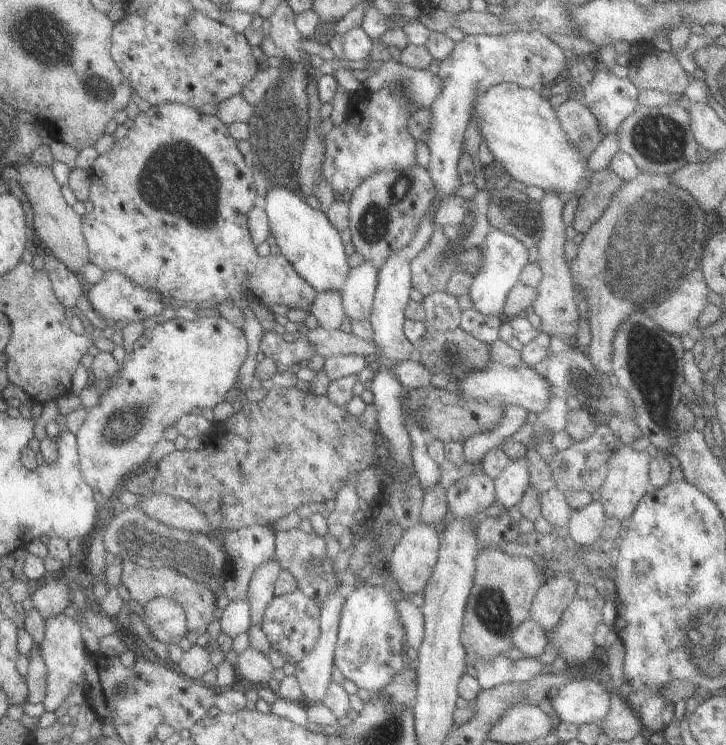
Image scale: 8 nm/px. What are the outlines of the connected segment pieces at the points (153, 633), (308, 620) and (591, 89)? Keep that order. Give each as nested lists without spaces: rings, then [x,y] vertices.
[[[159,597],[149,600],[146,604],[142,605],[143,608],[143,622],[145,628],[150,633],[150,636],[158,642],[167,644],[175,644],[185,637],[187,633],[187,615],[184,605],[175,603],[171,598]]]
[[[298,589],[274,596],[261,616],[261,632],[265,634],[268,646],[285,658],[285,663],[295,664],[313,648],[319,636],[319,612],[320,608],[312,598],[301,594]]]
[[[610,69],[594,71],[593,78],[581,90],[580,104],[597,120],[605,138],[637,107],[638,90],[627,78],[618,78]]]

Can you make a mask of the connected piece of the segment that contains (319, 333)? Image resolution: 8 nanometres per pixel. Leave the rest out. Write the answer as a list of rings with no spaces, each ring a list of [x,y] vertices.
[[[317,326],[314,330],[308,330],[305,336],[307,342],[311,342],[311,346],[315,348],[315,353],[323,359],[333,354],[359,354],[365,357],[377,350],[373,342],[339,329],[324,330]]]

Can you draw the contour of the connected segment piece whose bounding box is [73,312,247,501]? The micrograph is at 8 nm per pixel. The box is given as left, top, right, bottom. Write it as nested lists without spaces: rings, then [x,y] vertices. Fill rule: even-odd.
[[[202,312],[191,321],[175,317],[153,328],[145,327],[143,334],[133,342],[131,350],[125,352],[121,368],[115,372],[109,386],[99,394],[99,402],[86,409],[85,420],[73,436],[79,471],[85,484],[101,493],[107,501],[114,500],[121,490],[122,481],[145,465],[155,442],[162,438],[165,429],[193,408],[213,409],[224,401],[225,392],[236,382],[246,353],[247,344],[242,330],[213,312]]]

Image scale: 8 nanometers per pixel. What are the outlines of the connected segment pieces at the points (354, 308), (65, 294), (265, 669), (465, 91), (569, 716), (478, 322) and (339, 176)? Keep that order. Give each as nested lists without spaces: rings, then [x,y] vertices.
[[[365,260],[349,268],[339,293],[345,319],[348,321],[369,319],[376,277],[377,270]]]
[[[48,252],[44,255],[42,271],[49,278],[53,296],[64,308],[72,309],[86,286],[78,274],[71,273]]]
[[[248,647],[237,654],[236,675],[239,679],[244,678],[251,682],[253,687],[265,686],[267,681],[273,678],[273,669],[263,652]]]
[[[512,31],[503,35],[465,34],[461,40],[454,44],[449,56],[438,62],[437,76],[439,76],[439,80],[443,80],[443,90],[439,92],[430,106],[429,124],[425,128],[425,140],[423,140],[429,152],[425,168],[431,180],[431,186],[435,190],[433,200],[439,199],[441,202],[447,196],[455,195],[455,190],[461,184],[457,173],[457,163],[462,152],[462,135],[471,119],[471,104],[475,102],[475,98],[479,94],[483,94],[487,88],[505,82],[521,88],[532,89],[550,86],[555,78],[565,70],[567,64],[567,53],[554,44],[550,37],[545,37],[537,31]]]
[[[585,675],[579,680],[558,688],[551,700],[551,708],[559,721],[575,724],[596,723],[601,721],[610,708],[610,696],[605,684],[596,676]]]
[[[473,308],[460,312],[458,328],[469,334],[473,339],[489,345],[502,337],[505,321],[497,316],[488,316]]]
[[[387,86],[375,90],[367,98],[367,108],[363,114],[351,110],[343,121],[337,121],[323,139],[323,162],[320,179],[331,188],[335,197],[344,192],[352,192],[379,170],[402,170],[416,164],[415,141],[407,134],[407,118],[418,110],[409,104],[407,98],[393,96]]]

